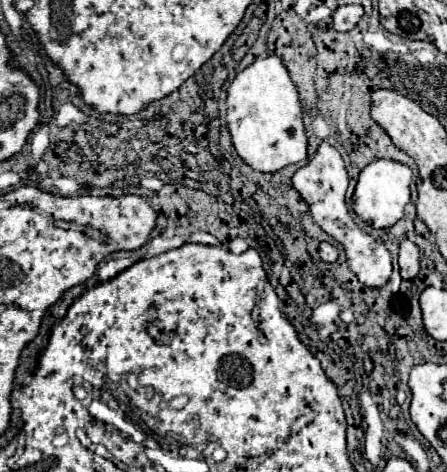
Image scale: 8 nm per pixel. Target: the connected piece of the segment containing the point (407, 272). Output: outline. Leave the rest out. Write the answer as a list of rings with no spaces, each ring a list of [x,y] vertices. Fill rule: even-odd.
[[[404,239],[400,243],[400,275],[402,279],[414,279],[420,273],[420,249],[416,243]]]

